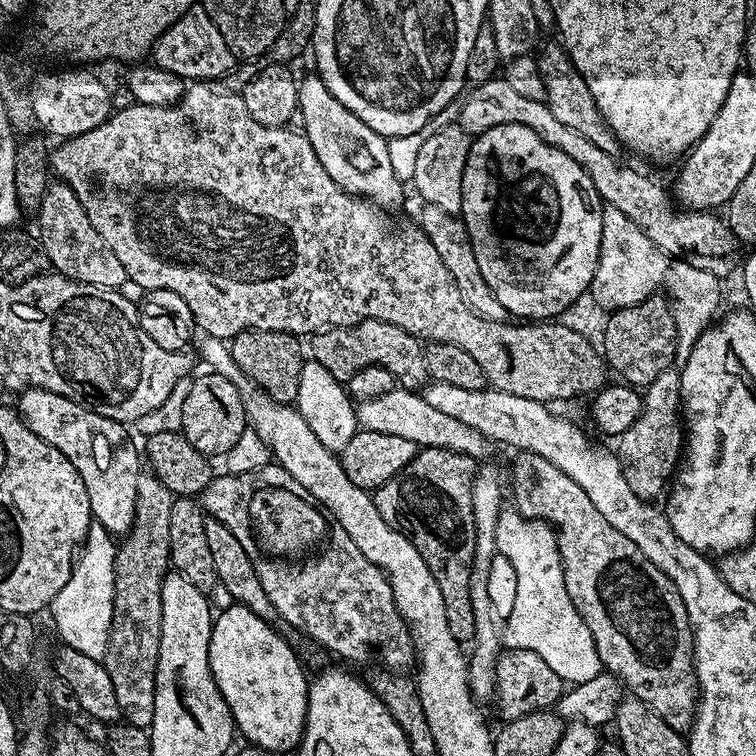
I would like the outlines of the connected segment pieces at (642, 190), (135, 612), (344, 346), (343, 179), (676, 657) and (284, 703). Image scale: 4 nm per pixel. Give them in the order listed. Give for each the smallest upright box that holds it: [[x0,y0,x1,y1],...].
[[459,78,738,278],[102,471,174,729],[311,319,428,390],[298,75,405,210],[512,452,700,734],[208,602,310,754]]

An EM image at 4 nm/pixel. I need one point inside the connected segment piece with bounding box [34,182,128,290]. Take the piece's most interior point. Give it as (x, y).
(79, 253)

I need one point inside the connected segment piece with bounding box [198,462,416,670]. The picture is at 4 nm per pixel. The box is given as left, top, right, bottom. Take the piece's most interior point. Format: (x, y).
(320, 583)

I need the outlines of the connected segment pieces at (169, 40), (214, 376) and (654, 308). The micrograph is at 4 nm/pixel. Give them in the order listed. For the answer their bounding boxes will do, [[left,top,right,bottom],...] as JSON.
[[150,6,238,82],[178,370,246,458],[602,294,677,386]]

